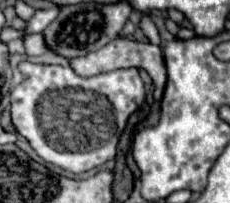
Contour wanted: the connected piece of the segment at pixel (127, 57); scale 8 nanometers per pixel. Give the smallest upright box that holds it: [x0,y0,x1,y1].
[67,38,167,100]

